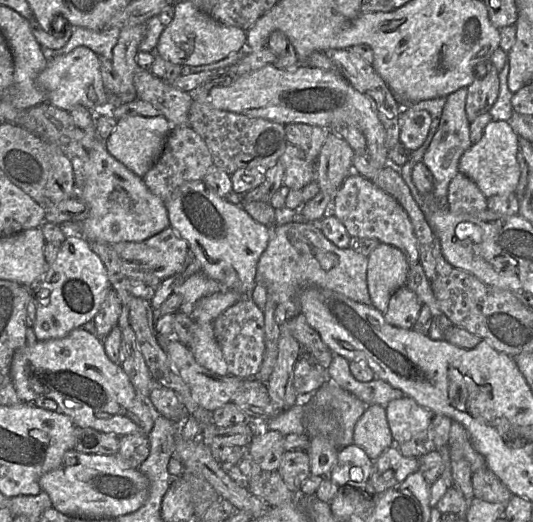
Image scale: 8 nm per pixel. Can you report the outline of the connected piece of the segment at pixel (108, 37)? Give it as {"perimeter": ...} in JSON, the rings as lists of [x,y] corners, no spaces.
{"perimeter":[[[82,27],[74,29],[67,44],[59,49],[42,48],[45,58],[49,61],[60,55],[65,55],[75,48],[85,46],[96,53],[100,58],[112,60],[113,49],[118,42],[119,30],[107,28],[103,31],[94,31]]]}

